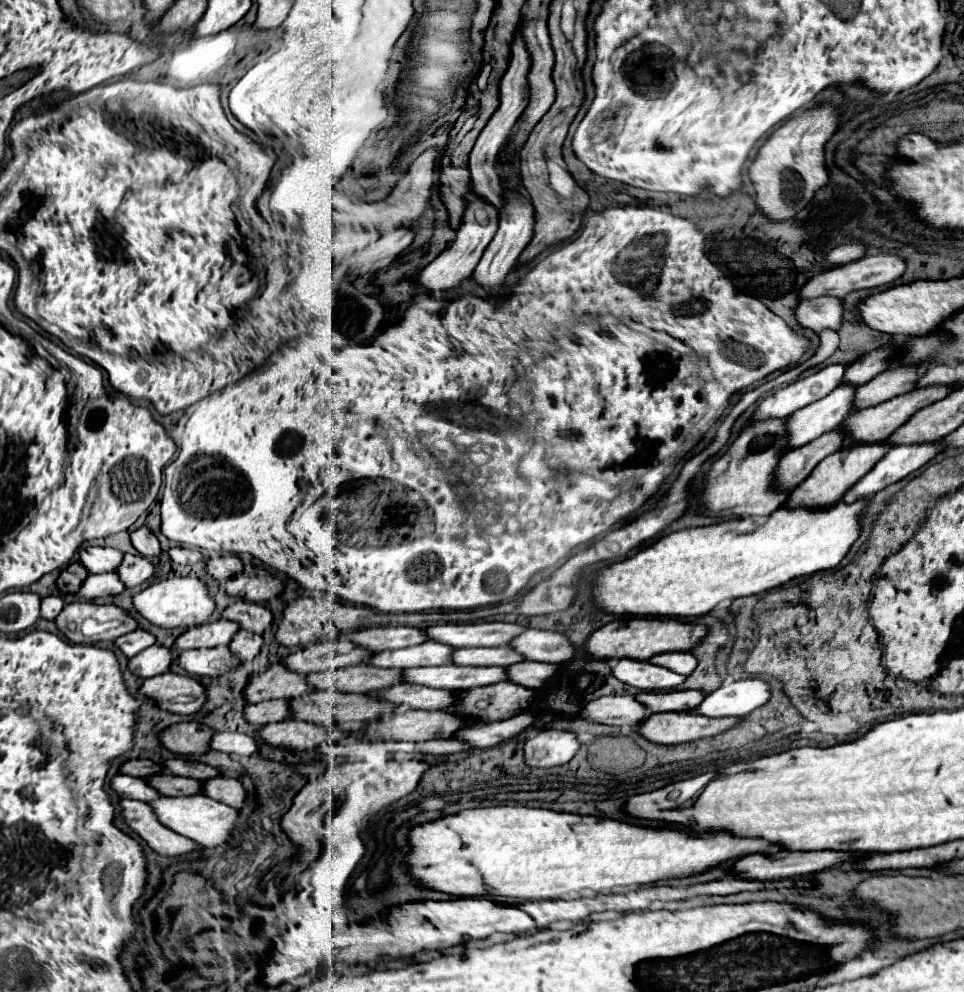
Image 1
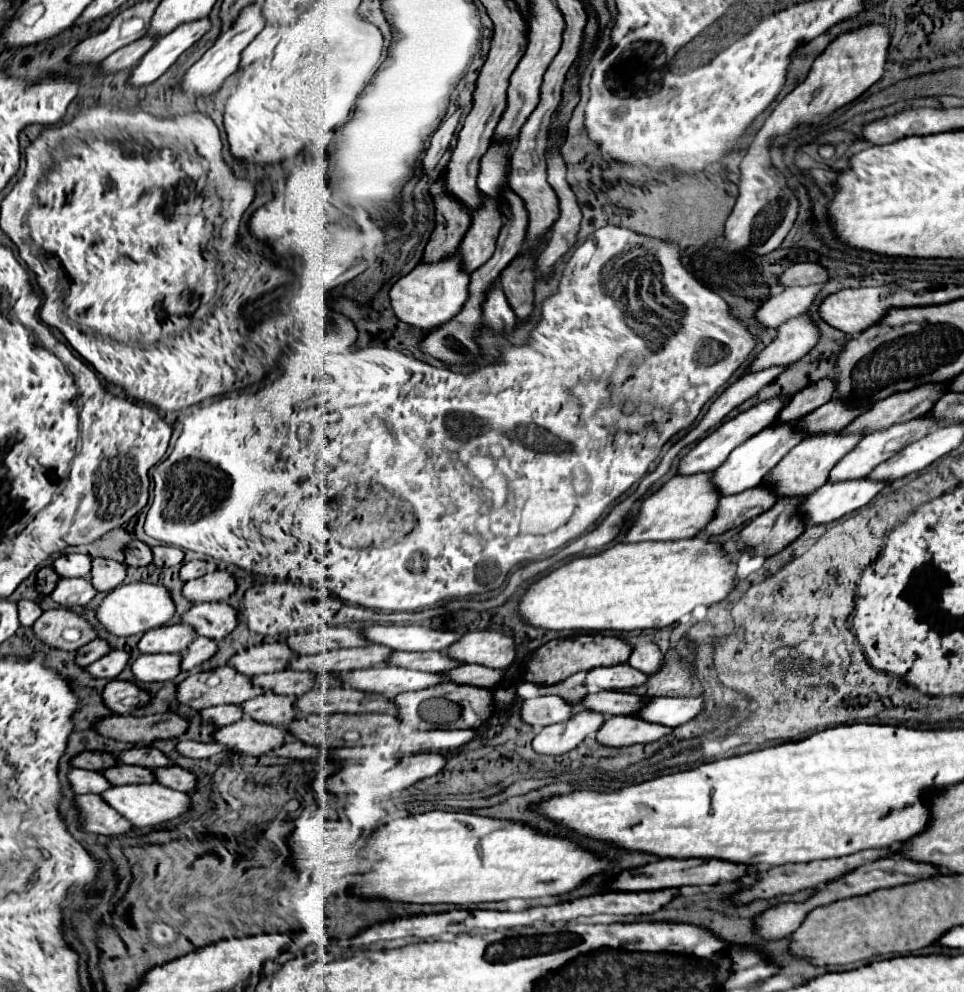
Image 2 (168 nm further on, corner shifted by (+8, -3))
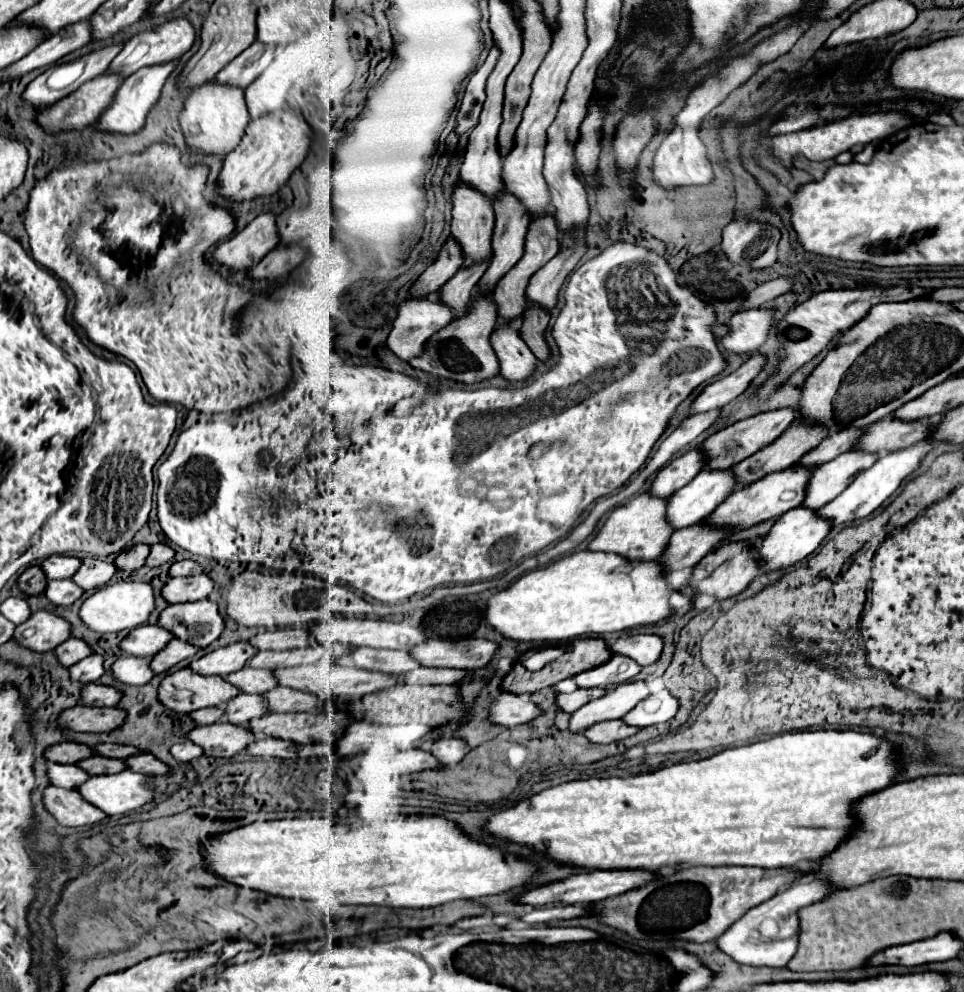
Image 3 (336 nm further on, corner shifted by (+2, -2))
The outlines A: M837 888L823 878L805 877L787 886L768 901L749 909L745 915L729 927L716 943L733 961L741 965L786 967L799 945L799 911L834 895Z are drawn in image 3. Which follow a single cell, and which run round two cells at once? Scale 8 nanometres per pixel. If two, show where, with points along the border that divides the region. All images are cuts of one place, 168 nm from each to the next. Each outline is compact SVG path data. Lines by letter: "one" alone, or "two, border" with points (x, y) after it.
A: one

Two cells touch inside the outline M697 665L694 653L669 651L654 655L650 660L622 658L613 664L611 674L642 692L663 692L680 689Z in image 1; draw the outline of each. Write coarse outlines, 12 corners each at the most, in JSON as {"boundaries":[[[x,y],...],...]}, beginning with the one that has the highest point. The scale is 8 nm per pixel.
{"boundaries":[[[688,651],[659,653],[649,661],[684,676],[698,665]],[[622,658],[611,674],[642,692],[681,688],[689,676]]]}

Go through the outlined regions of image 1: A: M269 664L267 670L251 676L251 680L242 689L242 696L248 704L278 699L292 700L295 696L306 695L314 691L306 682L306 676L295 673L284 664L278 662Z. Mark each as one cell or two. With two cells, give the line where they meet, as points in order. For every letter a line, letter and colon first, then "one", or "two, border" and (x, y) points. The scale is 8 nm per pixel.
A: one

